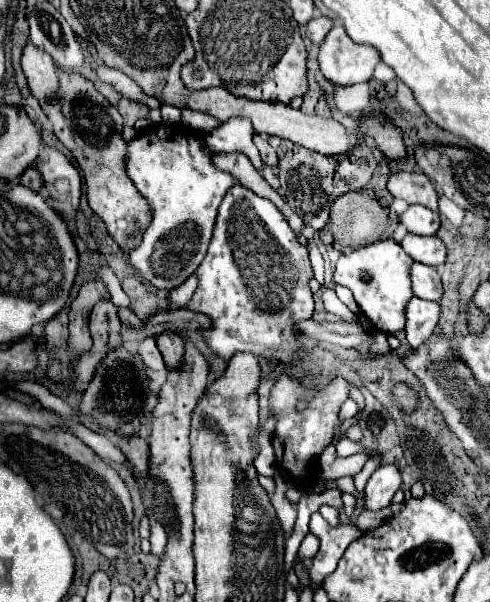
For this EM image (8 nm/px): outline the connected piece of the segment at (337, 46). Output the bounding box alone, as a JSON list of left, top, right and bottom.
[319,24,381,86]

